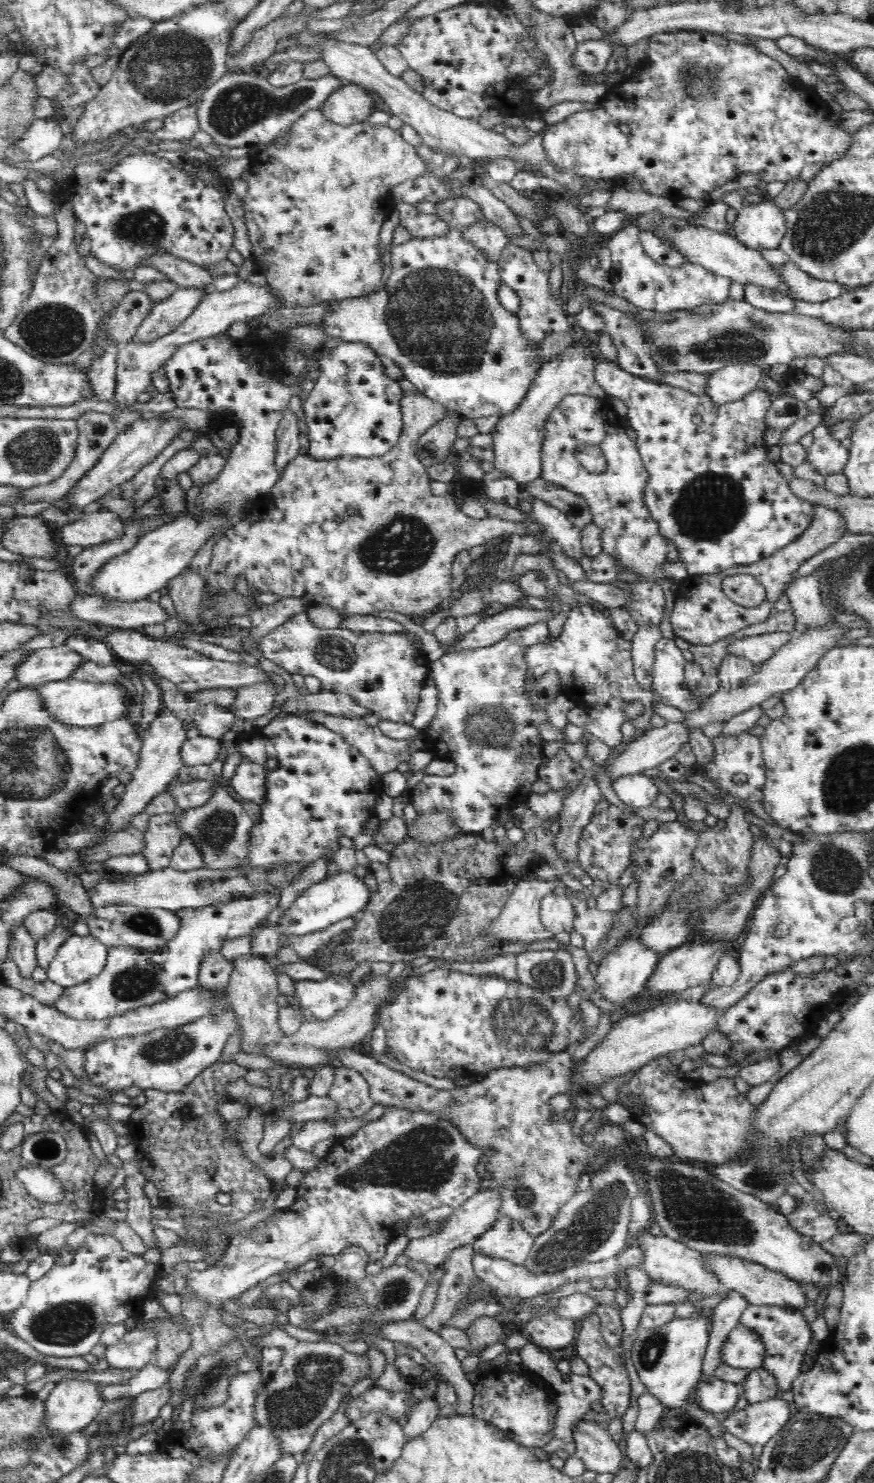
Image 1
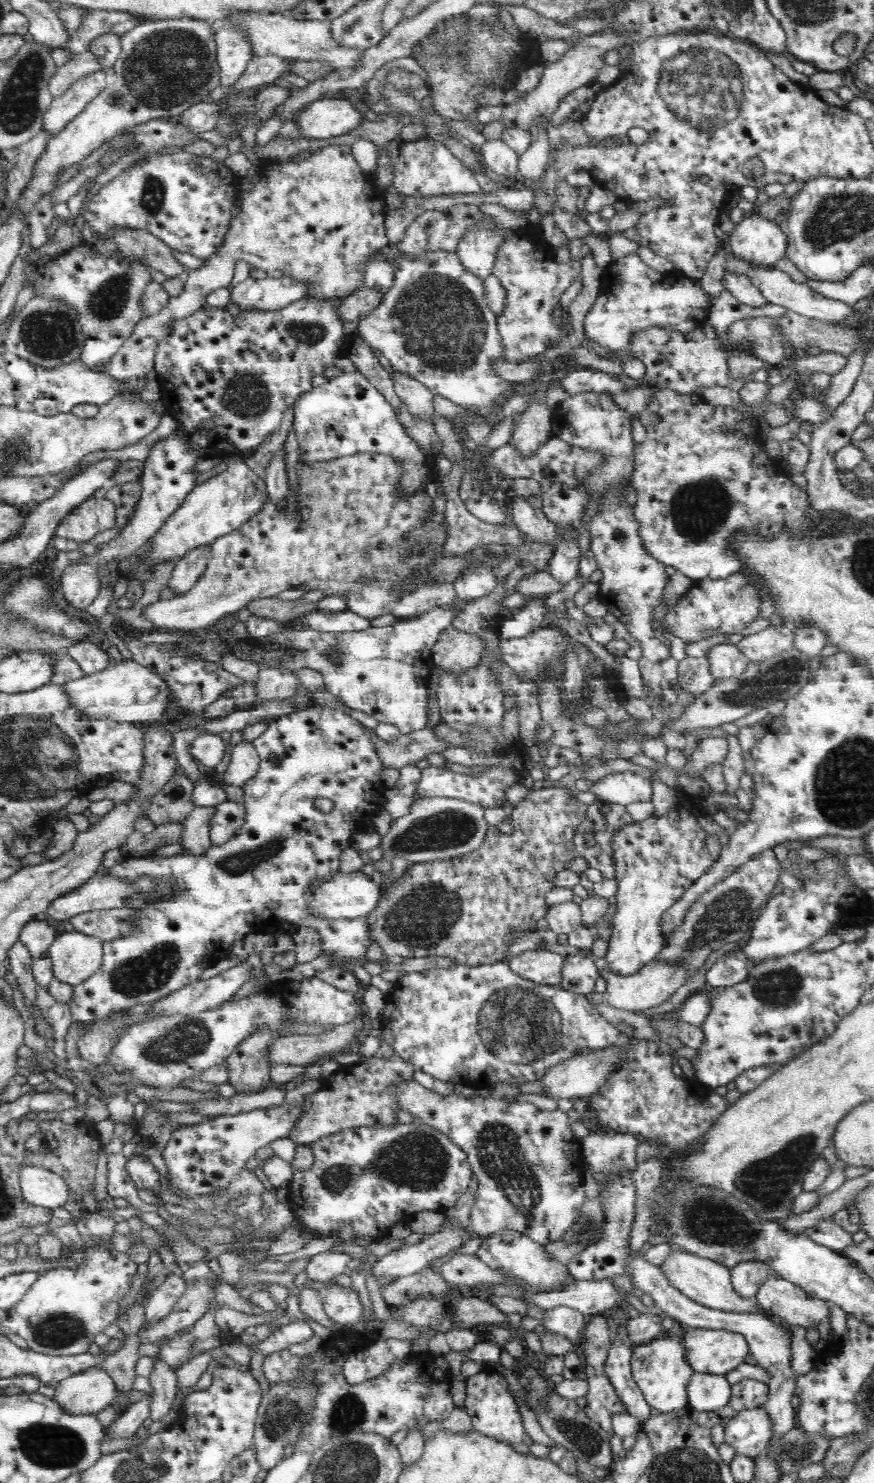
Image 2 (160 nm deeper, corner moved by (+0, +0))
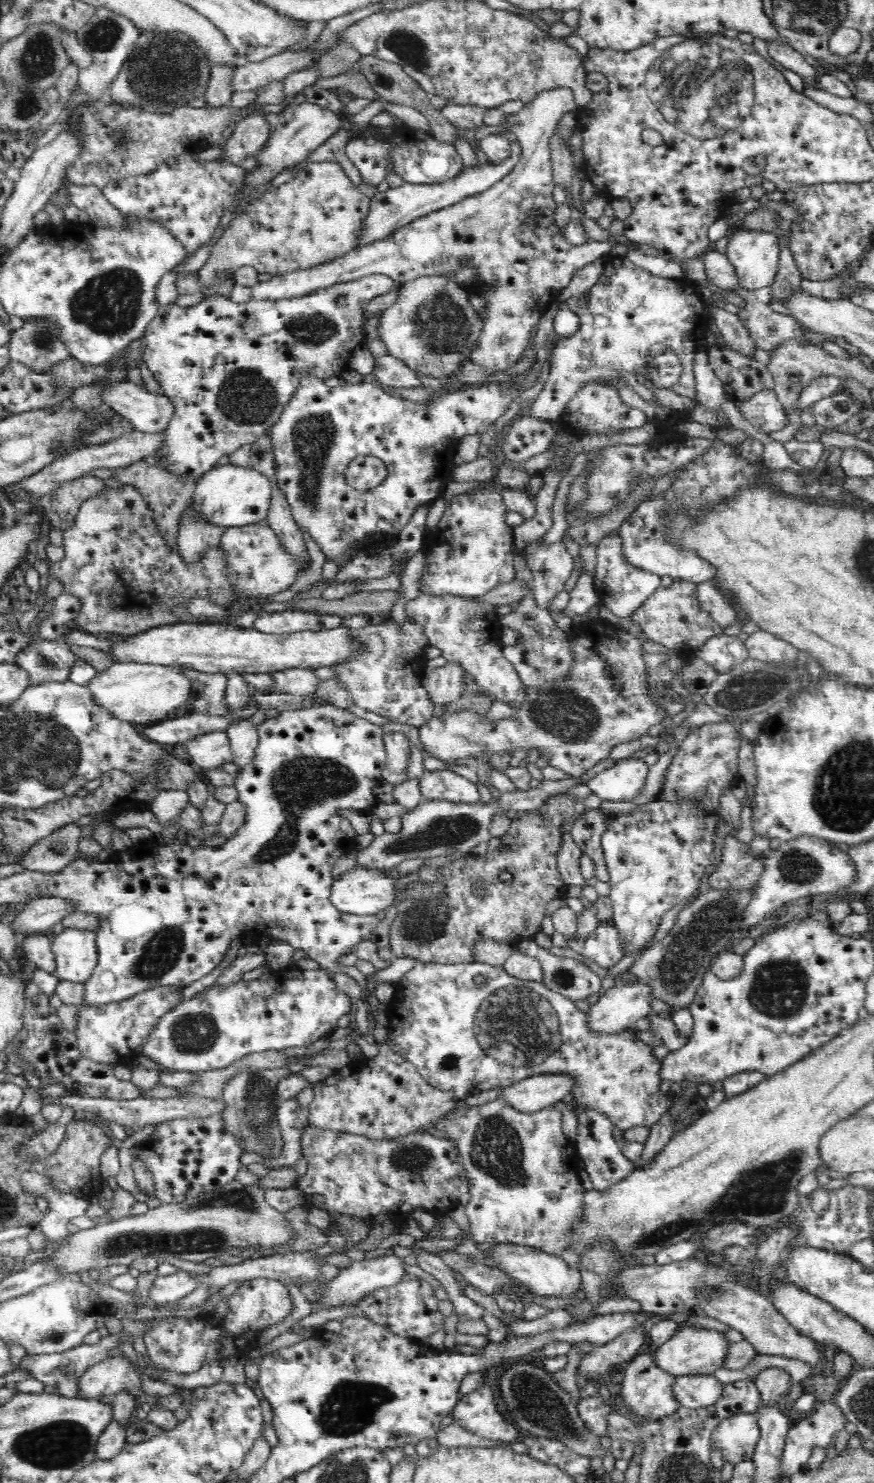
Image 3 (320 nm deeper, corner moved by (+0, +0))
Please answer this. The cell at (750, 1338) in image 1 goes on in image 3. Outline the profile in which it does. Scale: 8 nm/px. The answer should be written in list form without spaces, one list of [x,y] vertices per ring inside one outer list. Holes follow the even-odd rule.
[[[682,1326],[668,1342],[655,1349],[656,1361],[661,1368],[675,1376],[683,1375],[714,1375],[724,1368],[724,1360],[730,1352],[730,1339],[722,1331],[713,1329],[698,1328],[696,1326]]]

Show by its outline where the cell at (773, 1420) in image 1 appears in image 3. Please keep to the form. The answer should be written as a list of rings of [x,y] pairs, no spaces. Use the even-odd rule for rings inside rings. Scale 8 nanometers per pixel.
[[[736,1414],[726,1418],[711,1435],[711,1447],[719,1450],[724,1461],[731,1464],[753,1460],[761,1429],[759,1414]]]

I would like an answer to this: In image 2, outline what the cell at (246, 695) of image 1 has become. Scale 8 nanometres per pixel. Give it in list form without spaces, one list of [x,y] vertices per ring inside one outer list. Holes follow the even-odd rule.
[[[266,666],[259,670],[259,675],[253,683],[258,697],[256,702],[274,701],[296,696],[299,679],[295,673],[279,666]]]

